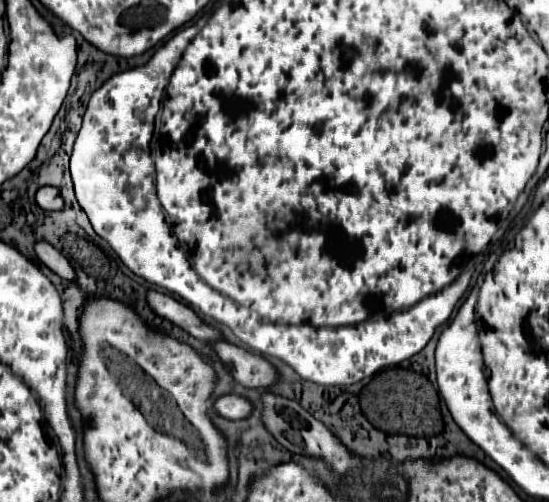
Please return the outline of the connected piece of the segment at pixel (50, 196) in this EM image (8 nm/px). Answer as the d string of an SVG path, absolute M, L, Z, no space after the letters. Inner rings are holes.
M56 187L38 189L36 203L46 211L62 211L64 209L64 199L60 195L60 189L56 189Z

